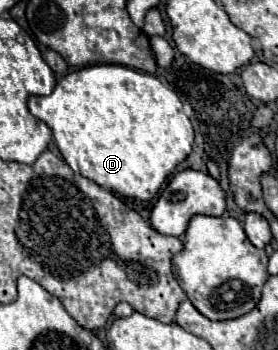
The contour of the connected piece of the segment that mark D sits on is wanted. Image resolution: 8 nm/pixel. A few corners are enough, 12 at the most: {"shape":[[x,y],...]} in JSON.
{"shape":[[121,64],[29,112],[75,174],[151,200],[191,154],[179,96]]}

